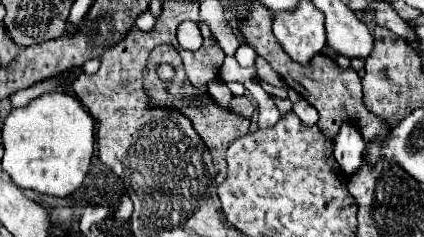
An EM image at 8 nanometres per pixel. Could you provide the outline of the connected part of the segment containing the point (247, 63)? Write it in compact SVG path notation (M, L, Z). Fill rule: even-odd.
M240 45L238 51L236 51L236 61L242 65L242 67L252 67L254 61L256 61L256 51L250 47L250 45Z

